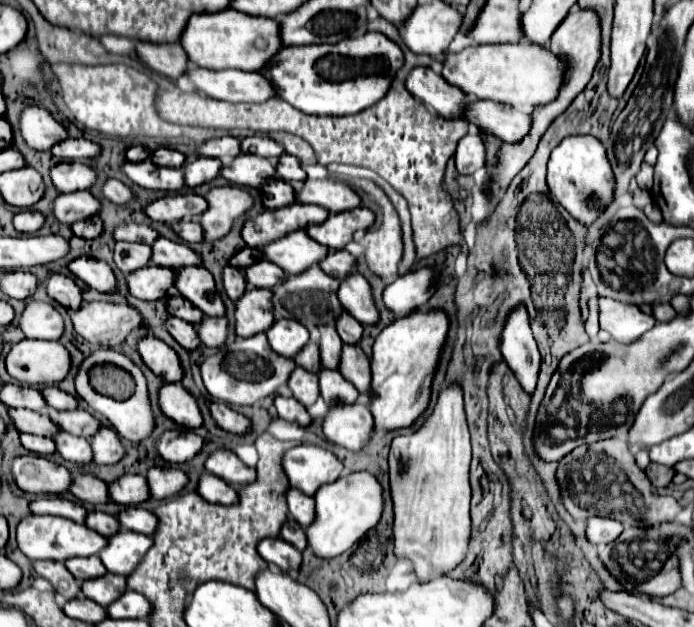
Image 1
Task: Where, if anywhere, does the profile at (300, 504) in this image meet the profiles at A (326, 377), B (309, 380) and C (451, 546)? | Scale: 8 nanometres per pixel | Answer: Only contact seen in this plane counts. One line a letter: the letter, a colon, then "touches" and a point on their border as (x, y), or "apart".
A: apart
B: apart
C: apart

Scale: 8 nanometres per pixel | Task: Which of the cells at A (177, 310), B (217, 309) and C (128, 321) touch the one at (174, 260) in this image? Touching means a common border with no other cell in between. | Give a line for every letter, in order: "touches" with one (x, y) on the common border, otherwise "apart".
A: apart
B: touches (190, 266)
C: apart

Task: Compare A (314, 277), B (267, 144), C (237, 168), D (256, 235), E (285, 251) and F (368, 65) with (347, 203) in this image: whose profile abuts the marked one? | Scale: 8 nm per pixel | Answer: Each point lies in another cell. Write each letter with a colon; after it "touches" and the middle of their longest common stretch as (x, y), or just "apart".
A: apart
B: apart
C: apart
D: touches (315, 204)
E: apart
F: apart

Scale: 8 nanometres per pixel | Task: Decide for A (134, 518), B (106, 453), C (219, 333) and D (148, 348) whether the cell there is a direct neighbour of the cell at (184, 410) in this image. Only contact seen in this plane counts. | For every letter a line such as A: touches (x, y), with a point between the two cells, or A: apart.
A: apart
B: apart
C: apart
D: touches (172, 382)

